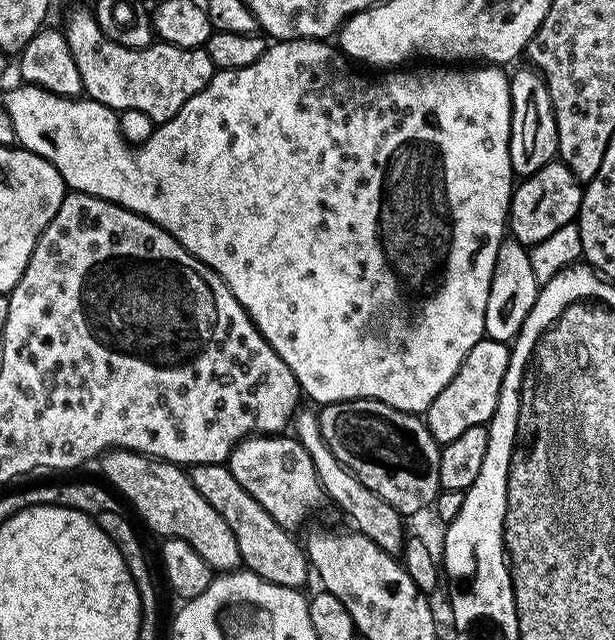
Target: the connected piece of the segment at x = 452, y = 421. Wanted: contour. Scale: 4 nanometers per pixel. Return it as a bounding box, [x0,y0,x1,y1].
[424,337,510,445]

